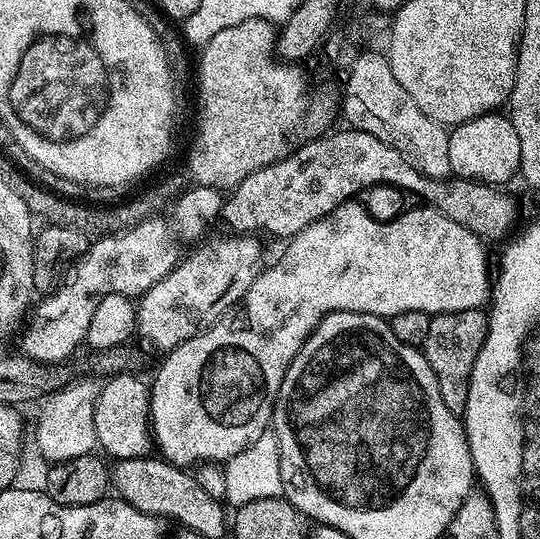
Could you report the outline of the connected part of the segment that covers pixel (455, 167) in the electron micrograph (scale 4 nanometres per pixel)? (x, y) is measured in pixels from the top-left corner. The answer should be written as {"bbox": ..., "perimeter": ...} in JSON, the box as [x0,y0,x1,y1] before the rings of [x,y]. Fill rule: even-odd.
{"bbox":[449,110,521,186],"perimeter":[[[492,110],[484,116],[474,116],[469,122],[454,125],[449,132],[449,166],[451,176],[461,180],[477,180],[481,184],[507,186],[511,179],[516,179],[521,162],[521,142],[517,139],[517,130],[506,115]]]}

